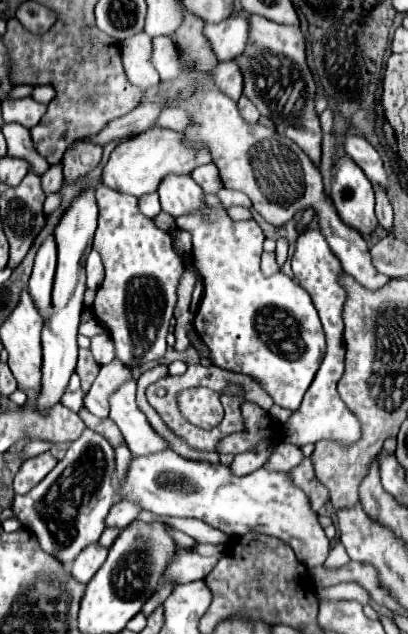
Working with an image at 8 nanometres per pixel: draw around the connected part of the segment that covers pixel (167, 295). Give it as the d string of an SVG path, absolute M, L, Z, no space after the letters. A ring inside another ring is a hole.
M103 184L97 186L99 226L93 248L103 258L105 280L97 290L93 314L113 338L115 358L127 368L159 362L165 356L165 336L177 304L177 286L185 272L183 258L175 252L171 234L145 218L137 204L135 196L115 192Z

